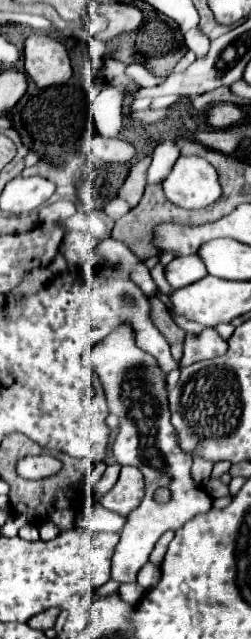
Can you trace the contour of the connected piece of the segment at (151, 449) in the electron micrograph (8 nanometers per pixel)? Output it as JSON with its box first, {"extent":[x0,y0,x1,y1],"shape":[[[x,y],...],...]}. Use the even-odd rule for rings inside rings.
{"extent":[90,322,212,584],"shape":[[[122,322],[104,340],[96,342],[90,350],[90,368],[98,374],[106,404],[112,414],[120,418],[118,434],[112,444],[116,462],[136,466],[144,474],[146,496],[142,504],[126,516],[126,524],[120,532],[120,542],[112,556],[112,580],[120,584],[136,582],[136,574],[148,562],[148,556],[156,540],[166,530],[178,530],[186,520],[196,514],[204,514],[212,508],[212,498],[192,478],[192,454],[180,448],[178,432],[170,422],[166,374],[160,370],[154,356],[136,346],[136,332],[130,322]],[[156,488],[170,488],[172,496],[168,504],[156,504]]]}

